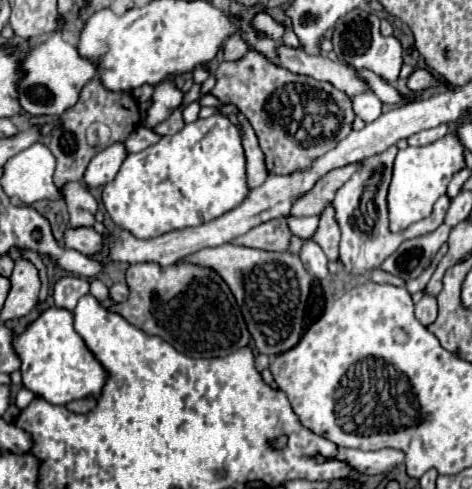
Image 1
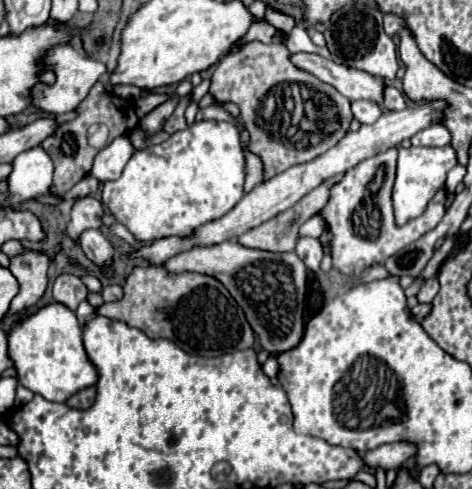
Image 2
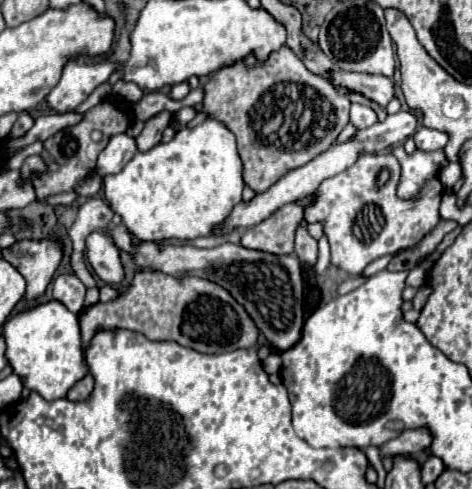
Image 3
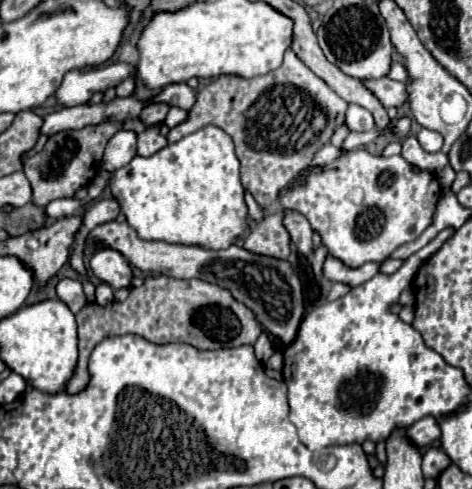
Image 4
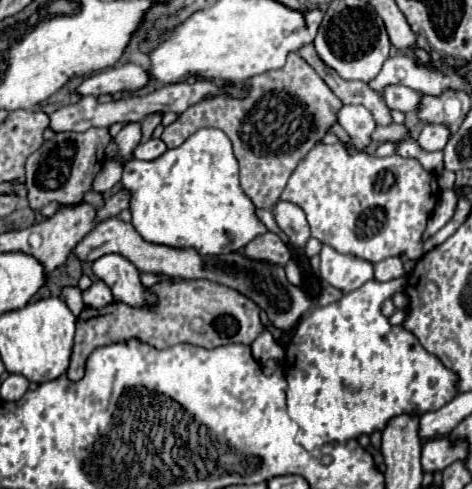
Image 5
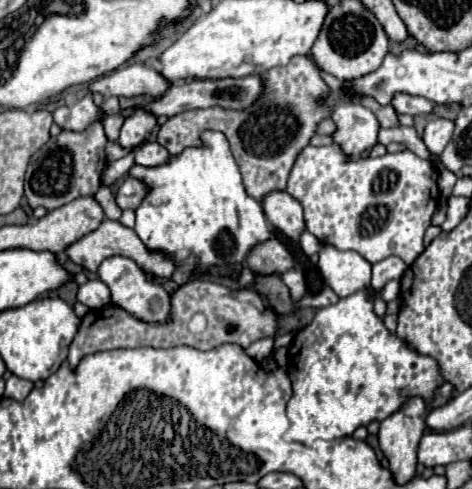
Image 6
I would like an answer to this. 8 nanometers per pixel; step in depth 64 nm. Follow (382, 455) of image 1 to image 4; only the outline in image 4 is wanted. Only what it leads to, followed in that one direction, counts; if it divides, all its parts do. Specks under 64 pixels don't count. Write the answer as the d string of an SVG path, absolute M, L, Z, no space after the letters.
M426 416L408 428L408 436L416 446L430 446L440 440L440 428L436 428L436 420Z

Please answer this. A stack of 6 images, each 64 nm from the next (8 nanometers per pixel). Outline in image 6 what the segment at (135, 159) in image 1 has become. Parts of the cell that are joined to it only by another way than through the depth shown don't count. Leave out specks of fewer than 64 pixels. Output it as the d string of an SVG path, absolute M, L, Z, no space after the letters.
M204 132L202 134L204 148L186 148L180 156L172 156L168 164L158 168L144 168L144 166L132 166L130 176L140 178L148 184L150 194L136 210L136 234L148 248L156 248L158 252L168 252L172 260L176 260L176 272L172 274L172 280L176 284L188 284L188 280L196 276L206 276L212 268L226 268L234 270L236 266L244 264L248 258L248 252L264 240L268 240L270 230L266 216L262 212L262 206L258 200L248 196L244 192L244 184L238 172L238 166L230 154L228 142L220 132Z

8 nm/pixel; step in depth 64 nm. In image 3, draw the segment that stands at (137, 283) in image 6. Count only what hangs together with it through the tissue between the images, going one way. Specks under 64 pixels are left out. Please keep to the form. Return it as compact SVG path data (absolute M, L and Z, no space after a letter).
M92 232L86 240L86 258L94 272L106 284L120 284L124 280L124 266L120 262L120 250L104 232Z

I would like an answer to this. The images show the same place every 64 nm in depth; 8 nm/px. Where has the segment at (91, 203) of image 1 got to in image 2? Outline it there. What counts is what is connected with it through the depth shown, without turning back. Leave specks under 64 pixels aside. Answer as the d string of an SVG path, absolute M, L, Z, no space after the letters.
M94 196L78 198L74 208L72 208L70 226L66 228L68 236L72 240L76 240L76 236L80 236L80 232L84 232L88 228L100 228L102 216L104 216L104 208L102 208L100 200L96 200Z

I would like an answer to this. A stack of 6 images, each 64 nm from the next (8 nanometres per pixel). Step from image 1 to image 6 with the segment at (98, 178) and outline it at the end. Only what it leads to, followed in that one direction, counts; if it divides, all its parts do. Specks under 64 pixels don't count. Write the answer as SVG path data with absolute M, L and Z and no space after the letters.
M136 108L136 112L128 116L122 124L120 140L118 140L120 146L130 148L148 140L152 136L154 126L156 126L156 118L152 116L152 112L144 112L144 108Z

